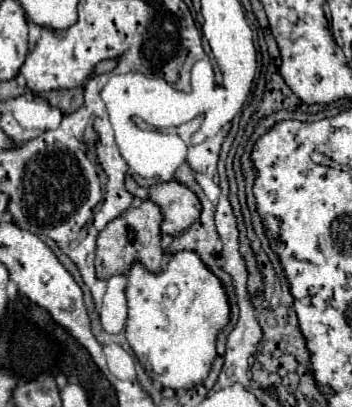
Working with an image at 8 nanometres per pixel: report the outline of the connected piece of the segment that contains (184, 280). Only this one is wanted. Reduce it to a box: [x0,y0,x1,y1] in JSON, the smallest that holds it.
[126,251,230,389]

